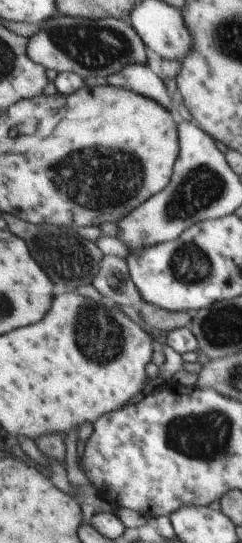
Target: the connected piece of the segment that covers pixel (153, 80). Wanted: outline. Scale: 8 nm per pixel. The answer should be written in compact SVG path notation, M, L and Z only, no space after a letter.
M136 62L136 64L125 65L116 74L108 76L107 82L108 85L120 86L120 88L130 90L130 92L152 98L164 110L172 110L171 96L168 95L163 78L158 77L146 63Z

